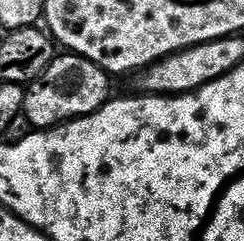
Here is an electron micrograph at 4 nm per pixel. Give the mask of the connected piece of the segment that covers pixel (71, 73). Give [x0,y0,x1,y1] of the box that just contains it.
[22,53,109,128]

